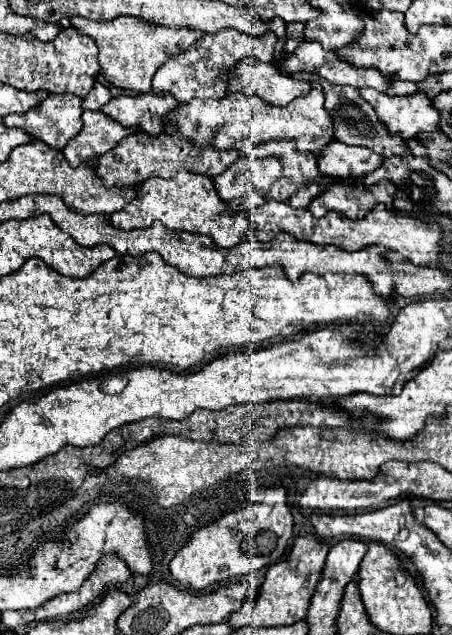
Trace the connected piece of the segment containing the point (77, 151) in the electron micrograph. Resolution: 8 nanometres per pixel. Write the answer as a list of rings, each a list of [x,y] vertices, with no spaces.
[[[85,111],[83,129],[79,131],[77,137],[73,137],[67,143],[67,147],[63,149],[63,155],[75,167],[79,167],[81,163],[95,165],[103,153],[117,147],[121,139],[131,133],[133,131],[119,127],[119,123],[107,121],[107,117],[101,111]]]

